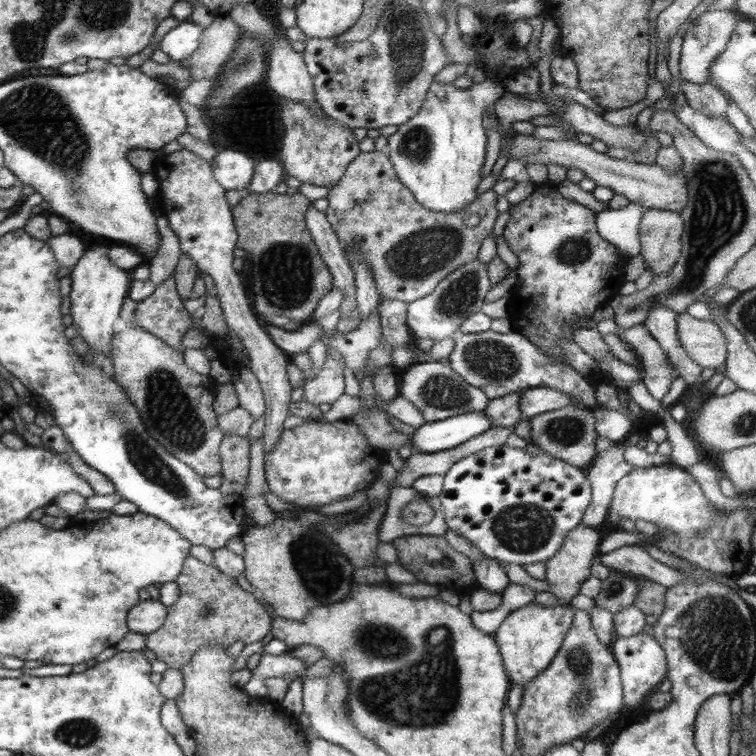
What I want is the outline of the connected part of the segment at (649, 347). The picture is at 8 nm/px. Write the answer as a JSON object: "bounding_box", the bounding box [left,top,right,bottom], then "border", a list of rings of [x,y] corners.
{"bounding_box":[616,324,675,400],"border":[[[643,324],[627,328],[626,331],[616,331],[616,334],[620,334],[619,338],[633,346],[642,367],[641,379],[645,388],[651,397],[661,400],[669,390],[675,372],[659,343],[648,334]]]}

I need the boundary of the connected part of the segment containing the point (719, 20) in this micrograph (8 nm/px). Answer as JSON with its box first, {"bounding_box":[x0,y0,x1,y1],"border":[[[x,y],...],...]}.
{"bounding_box":[679,10,740,84],"border":[[[712,10],[702,12],[694,20],[685,22],[687,30],[681,42],[679,58],[679,74],[681,79],[693,84],[708,83],[708,69],[711,62],[728,45],[729,37],[733,34],[733,29],[737,26],[737,17],[740,14],[735,10]]]}

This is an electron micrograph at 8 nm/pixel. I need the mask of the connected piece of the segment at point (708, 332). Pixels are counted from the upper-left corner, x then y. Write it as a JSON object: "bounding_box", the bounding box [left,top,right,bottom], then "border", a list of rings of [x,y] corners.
{"bounding_box":[676,313,727,368],"border":[[[678,313],[676,334],[687,356],[701,368],[715,368],[727,360],[727,339],[717,324]]]}

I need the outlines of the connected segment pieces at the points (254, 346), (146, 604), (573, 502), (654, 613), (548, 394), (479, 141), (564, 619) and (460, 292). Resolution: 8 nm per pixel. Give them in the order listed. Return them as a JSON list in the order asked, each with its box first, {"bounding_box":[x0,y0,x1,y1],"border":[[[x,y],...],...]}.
[{"bounding_box":[152,148,292,454],"border":[[[184,148],[155,158],[152,174],[160,185],[155,196],[157,212],[166,216],[169,228],[178,239],[179,252],[193,260],[197,271],[212,278],[225,324],[233,335],[237,336],[239,344],[247,354],[248,368],[256,376],[265,403],[263,452],[267,454],[275,446],[281,430],[284,429],[281,424],[289,414],[287,406],[292,390],[285,373],[288,362],[286,354],[261,330],[249,309],[242,280],[231,266],[237,231],[231,208],[225,201],[226,191],[216,182],[211,163],[203,162],[193,152]]]},{"bounding_box":[128,601,167,635],"border":[[[139,601],[129,610],[128,630],[142,635],[155,633],[164,624],[167,608],[158,601]]]},{"bounding_box":[438,444,591,566],"border":[[[505,444],[484,448],[483,450],[471,453],[469,456],[454,462],[451,468],[443,475],[441,494],[438,496],[444,522],[449,531],[457,535],[462,535],[467,541],[470,541],[484,557],[495,560],[495,562],[500,561],[503,564],[508,563],[521,566],[537,562],[544,563],[548,561],[549,558],[552,558],[554,554],[560,550],[560,547],[564,545],[564,537],[583,521],[585,509],[588,508],[591,498],[591,482],[589,482],[584,470],[579,470],[579,467],[575,467],[570,463],[563,462],[561,459],[556,459],[552,456],[533,456],[533,454],[528,454],[525,449],[509,448]]]},{"bounding_box":[632,577,668,626],"border":[[[637,577],[636,582],[638,592],[632,606],[644,612],[648,624],[653,626],[657,623],[661,613],[664,612],[664,595],[668,588],[643,577]]]},{"bounding_box":[520,386,584,419],"border":[[[545,386],[521,391],[520,411],[525,419],[567,405],[584,408],[583,404],[577,404],[575,400],[571,400],[571,396],[557,392],[557,390],[551,390],[551,388],[545,388]]]},{"bounding_box":[387,79,503,213],"border":[[[487,79],[481,84],[465,90],[455,88],[451,83],[436,84],[433,82],[425,98],[424,106],[408,122],[398,125],[395,133],[389,135],[387,145],[389,158],[395,168],[397,179],[412,192],[415,200],[422,207],[442,213],[455,213],[476,201],[475,189],[481,178],[480,168],[485,156],[485,133],[483,130],[483,110],[492,107],[493,103],[501,99],[503,85]]]},{"bounding_box":[491,602,573,686],"border":[[[531,602],[528,606],[509,612],[498,629],[491,634],[500,649],[504,670],[517,686],[526,686],[544,673],[559,652],[573,624],[573,612],[567,606],[545,607]]]},{"bounding_box":[406,257,489,343],"border":[[[475,257],[449,273],[431,293],[406,303],[406,326],[414,340],[431,339],[433,343],[447,337],[455,338],[465,318],[479,312],[489,290],[485,264]]]}]

